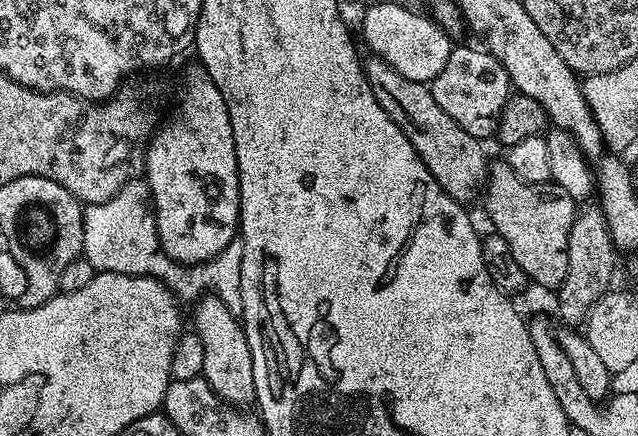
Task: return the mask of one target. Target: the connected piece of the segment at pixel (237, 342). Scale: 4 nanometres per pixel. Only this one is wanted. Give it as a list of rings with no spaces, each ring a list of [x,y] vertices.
[[[216,294],[206,295],[209,296],[193,311],[192,330],[199,337],[199,341],[203,341],[201,375],[226,404],[252,404],[255,399],[255,373],[244,326],[240,318]]]

